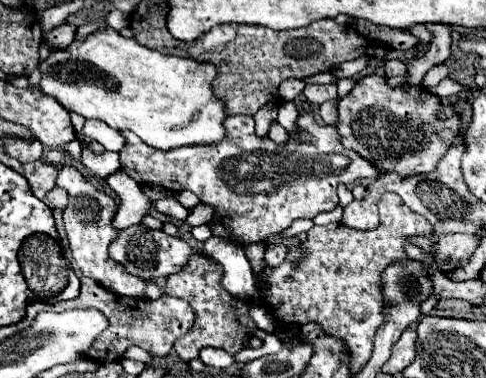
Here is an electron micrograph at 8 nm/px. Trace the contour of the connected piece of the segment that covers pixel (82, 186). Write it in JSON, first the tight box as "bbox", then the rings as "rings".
{"bbox":[57,165,145,299],"rings":[[[63,165],[57,177],[57,185],[67,189],[69,193],[69,205],[63,211],[63,223],[69,239],[69,247],[73,251],[73,257],[83,271],[85,277],[97,279],[105,289],[123,295],[123,297],[133,297],[133,299],[143,299],[145,297],[145,281],[137,279],[135,275],[129,275],[119,263],[109,259],[107,255],[107,245],[113,241],[113,235],[117,235],[117,229],[113,229],[111,219],[117,211],[115,199],[103,191],[99,191],[91,181],[87,181],[77,167],[73,165]]]}

